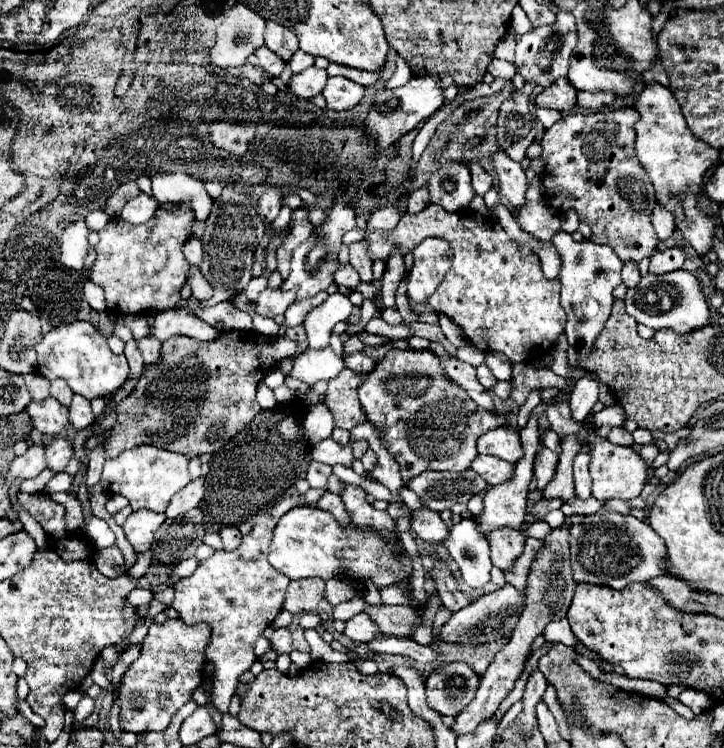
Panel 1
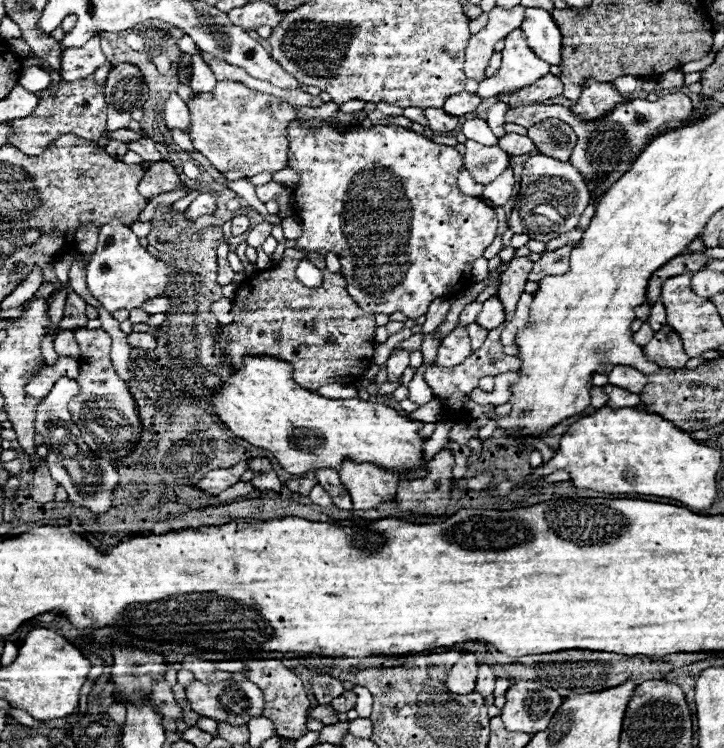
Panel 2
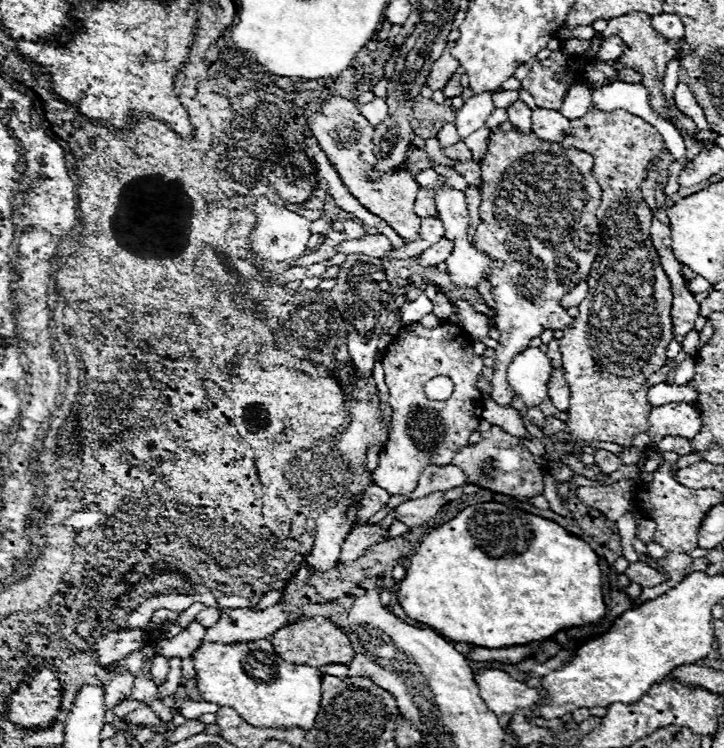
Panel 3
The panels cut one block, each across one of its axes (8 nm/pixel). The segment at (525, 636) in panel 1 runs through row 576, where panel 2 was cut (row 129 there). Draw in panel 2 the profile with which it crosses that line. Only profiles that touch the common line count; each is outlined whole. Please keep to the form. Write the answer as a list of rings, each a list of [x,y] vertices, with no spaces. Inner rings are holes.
[[[548,118],[528,128],[528,138],[542,154],[550,154],[550,158],[570,160],[570,154],[576,146],[574,130],[566,122],[556,118]]]

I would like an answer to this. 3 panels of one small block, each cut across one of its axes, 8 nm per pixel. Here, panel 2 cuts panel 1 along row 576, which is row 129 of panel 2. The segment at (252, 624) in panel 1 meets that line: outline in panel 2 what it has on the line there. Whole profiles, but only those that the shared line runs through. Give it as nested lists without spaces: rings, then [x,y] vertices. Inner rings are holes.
[[[218,82],[214,90],[196,94],[188,102],[188,110],[190,110],[188,136],[194,148],[200,154],[204,154],[220,172],[240,168],[244,176],[254,176],[266,170],[278,172],[286,168],[286,126],[296,118],[296,108],[292,104],[282,102],[280,98],[264,92],[254,92],[240,82]]]

